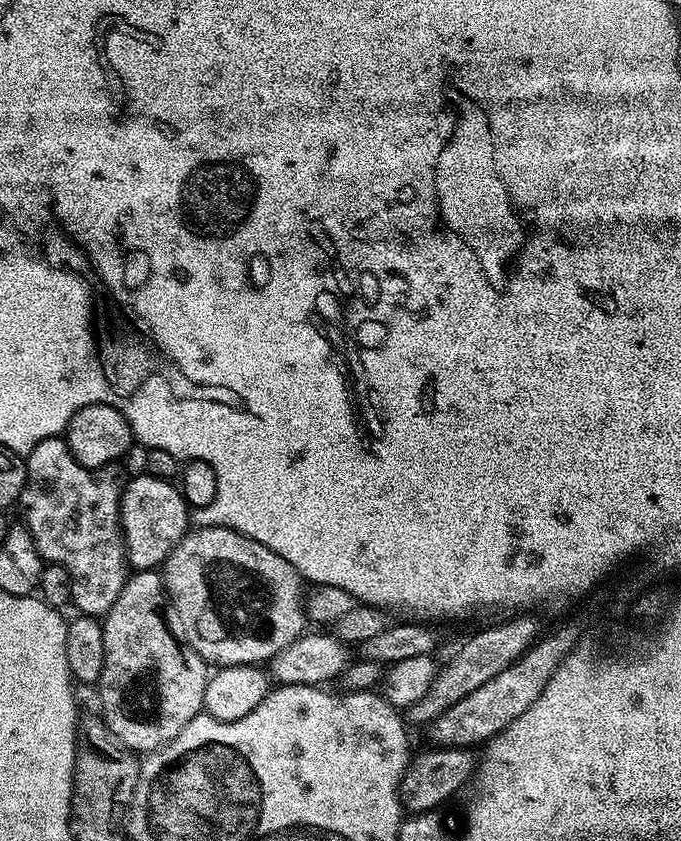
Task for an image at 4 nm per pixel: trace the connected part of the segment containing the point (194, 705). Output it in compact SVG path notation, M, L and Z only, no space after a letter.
M153 570L151 572L137 572L133 571L129 575L128 580L122 586L122 594L118 594L118 598L114 602L114 606L110 606L110 610L104 613L102 623L104 626L104 649L106 650L106 662L102 662L102 674L98 681L98 689L100 688L100 708L104 711L103 723L106 725L109 733L125 749L131 750L137 754L155 753L157 748L163 748L165 744L169 744L176 735L182 730L182 726L186 726L186 722L190 722L196 716L201 715L204 706L204 691L208 685L208 678L210 675L209 665L200 656L189 654L182 647L179 640L172 635L171 627L160 617L160 603L163 605L166 600L166 593L164 590L164 581L159 571Z

